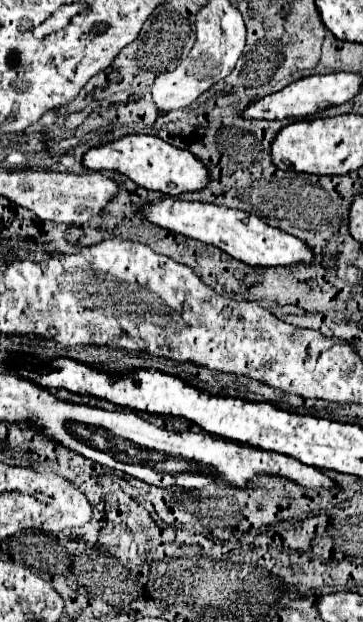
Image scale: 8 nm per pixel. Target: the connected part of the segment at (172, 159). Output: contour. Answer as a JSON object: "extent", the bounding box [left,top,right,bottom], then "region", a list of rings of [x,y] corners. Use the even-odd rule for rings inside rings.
{"extent":[82,135,208,197],"region":[[[126,135],[118,141],[92,147],[82,157],[82,165],[92,171],[118,171],[132,179],[136,185],[146,187],[150,191],[160,191],[170,197],[176,197],[186,191],[200,191],[208,183],[206,167],[198,159],[194,159],[190,151],[176,149],[174,145],[152,135]]]}

